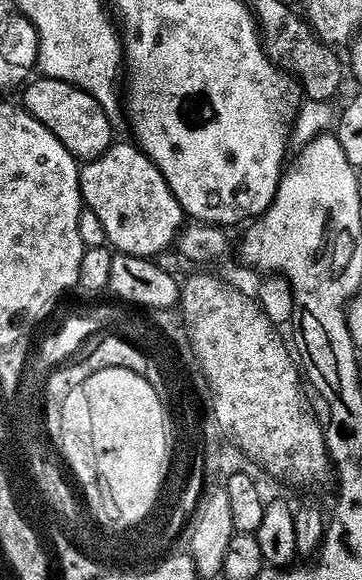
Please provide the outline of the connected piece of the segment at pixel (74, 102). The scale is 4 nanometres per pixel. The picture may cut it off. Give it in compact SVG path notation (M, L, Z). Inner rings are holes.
M42 76L40 80L30 80L24 86L23 108L39 119L39 123L43 123L43 127L47 127L47 131L51 131L51 135L55 135L55 139L59 139L59 143L63 143L63 147L67 147L67 151L71 151L78 162L94 161L113 148L114 122L90 93L59 79Z

